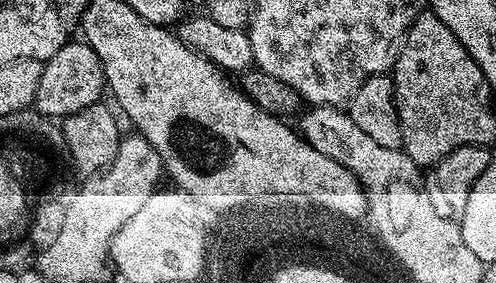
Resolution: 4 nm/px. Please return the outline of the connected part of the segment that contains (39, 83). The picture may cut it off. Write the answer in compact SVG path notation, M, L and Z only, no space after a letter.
M69 42L62 45L58 54L43 61L34 83L35 111L49 118L78 114L78 110L86 110L86 106L97 103L103 97L100 95L105 95L106 92L102 62L95 50L83 42Z

